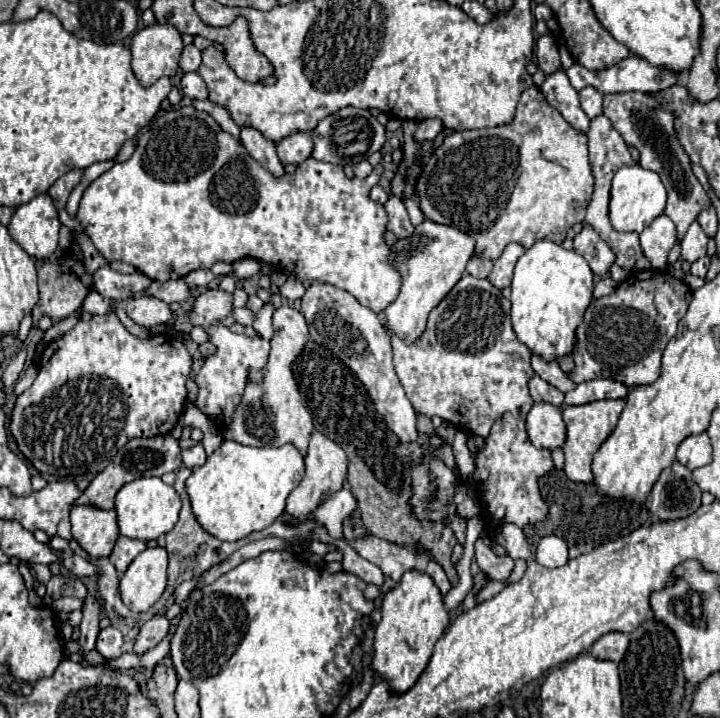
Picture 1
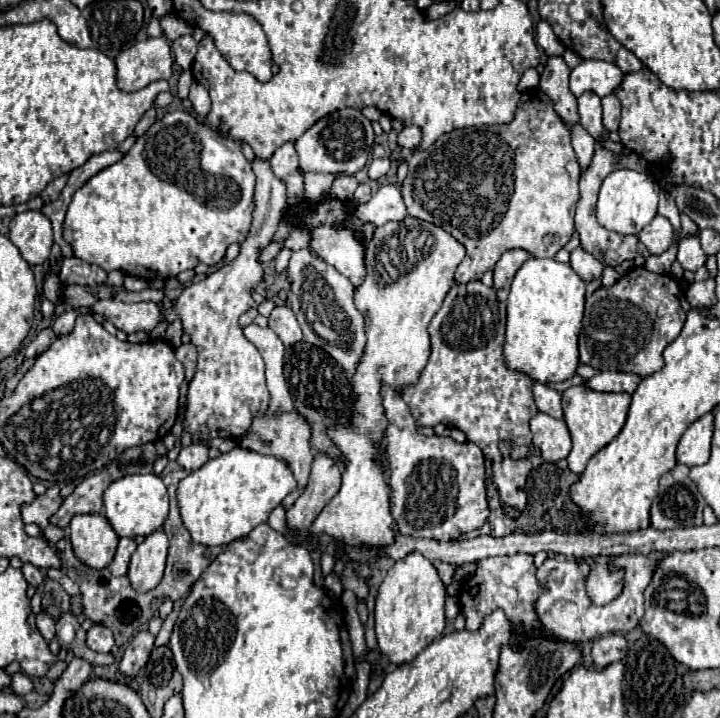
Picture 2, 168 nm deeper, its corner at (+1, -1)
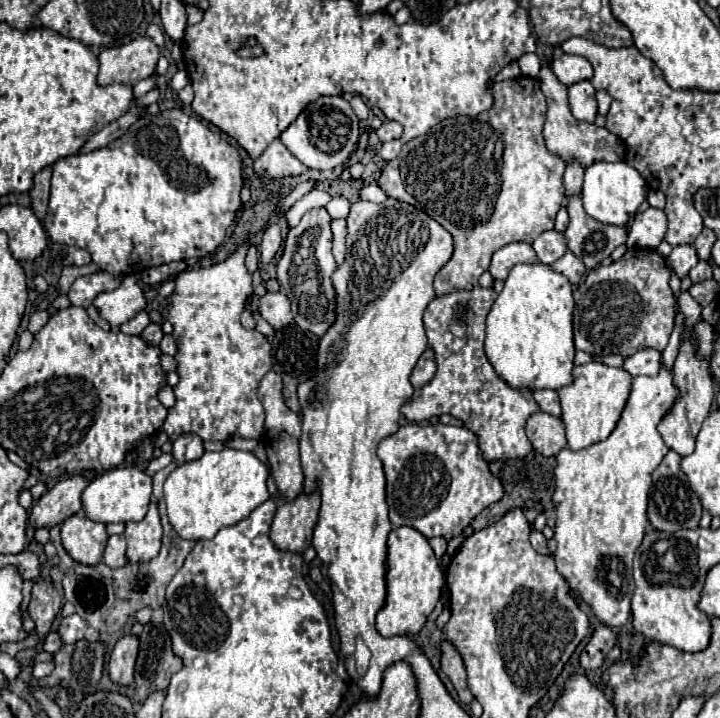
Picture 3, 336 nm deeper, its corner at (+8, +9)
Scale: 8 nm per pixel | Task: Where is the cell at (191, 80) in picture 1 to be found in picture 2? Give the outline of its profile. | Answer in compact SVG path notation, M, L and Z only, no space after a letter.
M192 84L190 86L190 102L192 102L192 108L194 108L194 112L200 116L200 118L204 118L206 114L208 114L208 110L210 110L210 96L208 96L208 92L206 92L206 88L202 86L202 84Z

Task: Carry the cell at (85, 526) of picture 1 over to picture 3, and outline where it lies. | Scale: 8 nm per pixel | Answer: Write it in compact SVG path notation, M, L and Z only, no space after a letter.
M73 514L61 524L61 540L73 560L95 566L103 556L109 534L105 524L93 522L85 514Z

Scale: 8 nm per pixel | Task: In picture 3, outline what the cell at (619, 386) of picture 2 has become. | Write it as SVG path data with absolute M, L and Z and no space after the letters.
M641 350L639 354L625 358L623 370L629 372L631 376L639 376L639 374L655 376L659 370L659 362L661 362L661 354L657 350Z

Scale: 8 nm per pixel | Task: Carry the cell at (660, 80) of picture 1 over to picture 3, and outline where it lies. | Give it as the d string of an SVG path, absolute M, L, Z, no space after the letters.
M563 54L559 60L553 62L553 72L559 78L561 84L571 86L581 80L591 80L593 78L593 66L587 58L583 56L573 56L573 54Z

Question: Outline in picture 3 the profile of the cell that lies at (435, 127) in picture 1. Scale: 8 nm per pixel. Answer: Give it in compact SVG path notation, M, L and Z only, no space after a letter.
M385 122L379 130L377 130L377 136L381 142L389 142L389 140L395 140L395 138L401 138L403 134L403 126L399 122Z

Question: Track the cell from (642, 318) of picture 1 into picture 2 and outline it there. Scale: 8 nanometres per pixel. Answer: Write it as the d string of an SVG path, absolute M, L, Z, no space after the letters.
M634 268L624 274L614 286L598 288L592 296L586 298L582 332L588 352L598 356L600 370L650 376L664 366L662 352L680 334L688 312L690 304L672 276L654 274L646 268Z

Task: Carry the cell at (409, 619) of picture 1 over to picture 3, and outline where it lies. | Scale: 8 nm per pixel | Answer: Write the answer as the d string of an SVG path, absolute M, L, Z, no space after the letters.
M401 526L391 530L389 542L387 542L385 582L387 582L387 598L375 618L377 632L385 638L417 634L425 626L427 616L433 612L439 600L441 588L445 584L445 578L427 538L423 538L423 534L419 534L415 528Z

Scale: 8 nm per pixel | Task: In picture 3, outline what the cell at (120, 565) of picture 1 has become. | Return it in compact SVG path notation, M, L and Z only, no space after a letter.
M119 534L119 536L109 536L109 542L107 542L107 548L103 552L103 562L111 568L121 568L127 564L127 558L125 558L125 548L127 548L127 542L125 542L125 536Z

